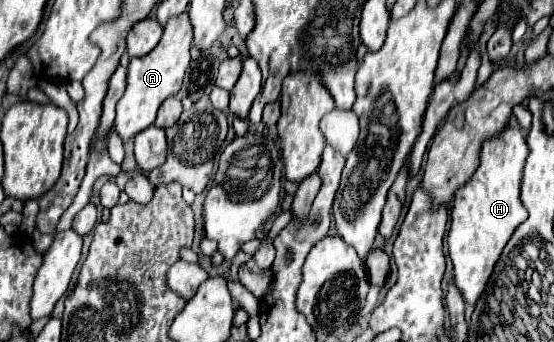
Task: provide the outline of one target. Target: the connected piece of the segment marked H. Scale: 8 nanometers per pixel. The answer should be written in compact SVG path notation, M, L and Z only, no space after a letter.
M506 126L500 134L482 142L476 172L472 174L468 186L462 186L462 190L454 196L448 246L454 264L454 282L460 288L466 304L476 304L486 288L496 260L502 254L502 248L514 230L528 218L528 212L520 202L520 178L528 154L530 150L520 128Z

